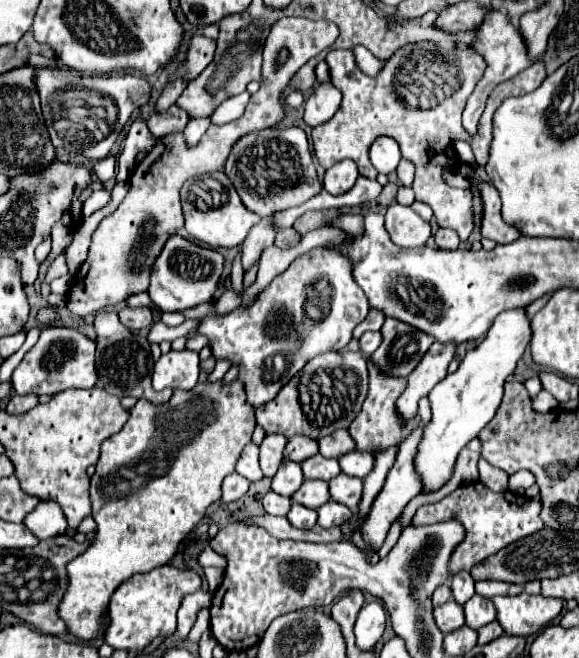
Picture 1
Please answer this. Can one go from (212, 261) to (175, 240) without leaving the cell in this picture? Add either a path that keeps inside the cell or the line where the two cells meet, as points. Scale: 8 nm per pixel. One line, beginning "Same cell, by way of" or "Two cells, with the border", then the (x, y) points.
Same cell, by way of (195, 250)

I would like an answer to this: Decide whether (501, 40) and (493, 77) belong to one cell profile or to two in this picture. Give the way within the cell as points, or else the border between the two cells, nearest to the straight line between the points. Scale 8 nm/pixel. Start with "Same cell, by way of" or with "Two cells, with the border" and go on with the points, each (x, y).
Same cell, by way of (490, 51)

